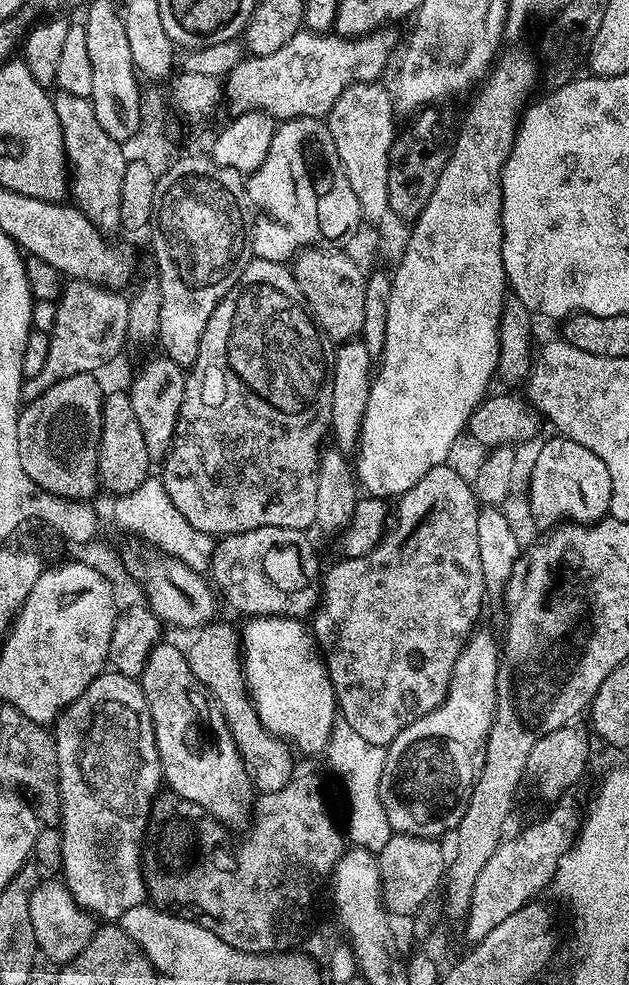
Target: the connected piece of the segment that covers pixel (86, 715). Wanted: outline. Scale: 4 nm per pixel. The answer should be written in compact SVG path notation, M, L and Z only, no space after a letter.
M105 670L101 672L100 677L96 679L94 682L90 682L90 686L86 686L86 690L84 693L78 697L78 699L73 703L68 705L67 708L61 712L60 717L56 719L54 722L54 735L57 744L57 756L58 756L58 770L60 771L59 778L59 787L60 787L60 825L58 827L58 831L60 837L62 838L62 850L60 851L60 864L62 865L62 869L64 868L64 876L62 876L63 883L67 885L67 888L70 894L75 898L77 903L82 907L85 912L91 914L93 917L99 918L101 916L101 921L104 922L116 922L119 921L120 916L126 914L126 910L133 909L134 906L138 906L139 904L145 903L146 897L148 896L148 886L146 883L146 868L142 863L140 865L140 843L144 840L144 832L149 831L150 828L150 817L152 814L152 805L154 801L157 799L158 793L156 791L159 788L162 788L162 771L160 769L160 755L158 754L158 746L156 745L156 731L154 730L154 726L152 725L152 715L150 714L150 706L146 702L146 698L144 697L144 691L140 688L139 679L133 678L131 676L123 676L121 672L115 670Z

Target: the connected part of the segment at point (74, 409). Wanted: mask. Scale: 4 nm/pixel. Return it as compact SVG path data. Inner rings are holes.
M93 373L74 374L54 386L50 386L38 398L27 401L18 418L18 454L22 458L22 470L42 490L67 500L91 501L100 483L100 439L102 438L102 410L104 392L99 388Z

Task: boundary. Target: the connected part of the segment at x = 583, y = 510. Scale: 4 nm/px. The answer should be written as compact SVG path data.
M556 434L553 437L537 450L532 477L528 480L528 500L532 503L533 518L544 530L561 522L595 524L597 520L605 519L612 507L610 470L606 470L606 462L568 436Z

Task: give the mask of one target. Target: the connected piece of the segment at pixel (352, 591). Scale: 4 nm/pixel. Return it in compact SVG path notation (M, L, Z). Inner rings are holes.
M447 463L439 464L431 468L417 484L410 486L410 490L406 490L404 495L395 501L395 504L390 516L390 523L385 527L384 537L380 539L380 543L361 556L340 558L340 561L329 572L327 569L323 573L320 602L311 617L310 631L326 661L328 677L332 679L333 688L340 684L340 648L348 648L348 656L344 656L344 664L348 664L348 668L352 668L352 672L348 672L348 688L376 688L376 692L372 692L372 696L376 696L376 700L372 700L372 696L364 696L364 700L368 700L368 704L400 704L400 721L406 725L411 724L415 717L434 711L446 698L454 662L458 662L458 654L463 650L464 643L468 641L469 636L477 627L476 619L480 616L480 607L483 606L484 600L486 601L486 593L478 548L480 509L471 483L460 478L455 470L448 467ZM356 664L364 664L364 668L360 668L360 672L356 672Z

